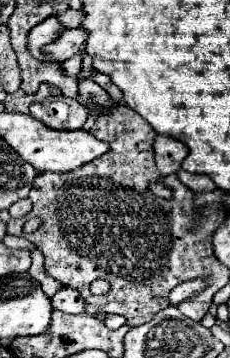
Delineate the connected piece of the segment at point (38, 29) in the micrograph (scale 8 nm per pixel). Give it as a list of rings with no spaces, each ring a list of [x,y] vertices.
[[[49,16],[49,18],[45,18],[43,22],[39,22],[37,26],[33,26],[31,32],[29,32],[29,44],[27,44],[29,52],[33,52],[33,58],[37,58],[39,62],[47,62],[47,64],[53,62],[53,60],[49,60],[47,54],[43,52],[43,46],[55,42],[63,32],[65,32],[65,28],[63,28],[63,24],[57,20],[57,16]]]

